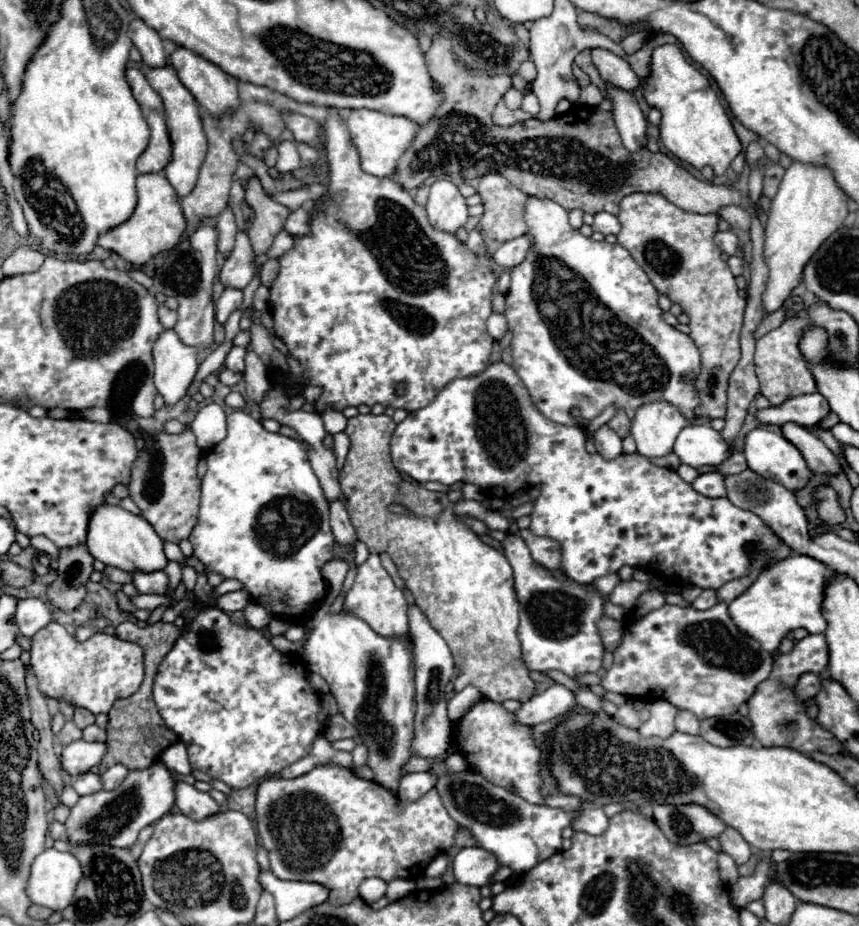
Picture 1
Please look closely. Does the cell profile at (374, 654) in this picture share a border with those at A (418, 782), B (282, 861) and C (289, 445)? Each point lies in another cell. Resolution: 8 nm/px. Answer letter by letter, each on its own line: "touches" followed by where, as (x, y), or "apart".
A: touches (399, 784)
B: touches (384, 787)
C: touches (311, 612)

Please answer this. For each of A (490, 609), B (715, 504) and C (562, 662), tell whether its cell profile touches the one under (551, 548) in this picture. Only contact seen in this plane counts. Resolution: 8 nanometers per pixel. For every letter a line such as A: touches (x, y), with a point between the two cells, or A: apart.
A: apart
B: touches (550, 539)
C: touches (534, 559)

